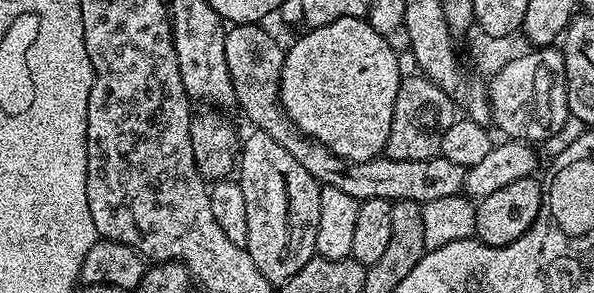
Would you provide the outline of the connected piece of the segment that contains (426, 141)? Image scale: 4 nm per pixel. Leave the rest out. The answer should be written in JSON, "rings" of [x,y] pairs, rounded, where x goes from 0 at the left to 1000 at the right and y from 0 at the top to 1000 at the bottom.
{"rings":[[[710,249],[680,253],[672,273],[668,345],[662,345],[662,413],[648,529],[668,549],[715,549],[739,529],[742,468],[769,403],[769,362],[742,300]]]}

